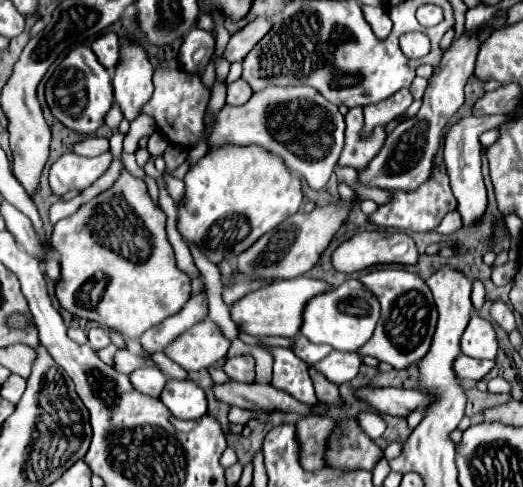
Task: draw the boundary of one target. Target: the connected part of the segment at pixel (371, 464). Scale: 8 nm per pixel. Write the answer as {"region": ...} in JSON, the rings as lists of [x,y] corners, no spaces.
{"region":[[[353,420],[339,422],[339,428],[329,438],[327,466],[373,470],[381,458],[383,450]]]}

